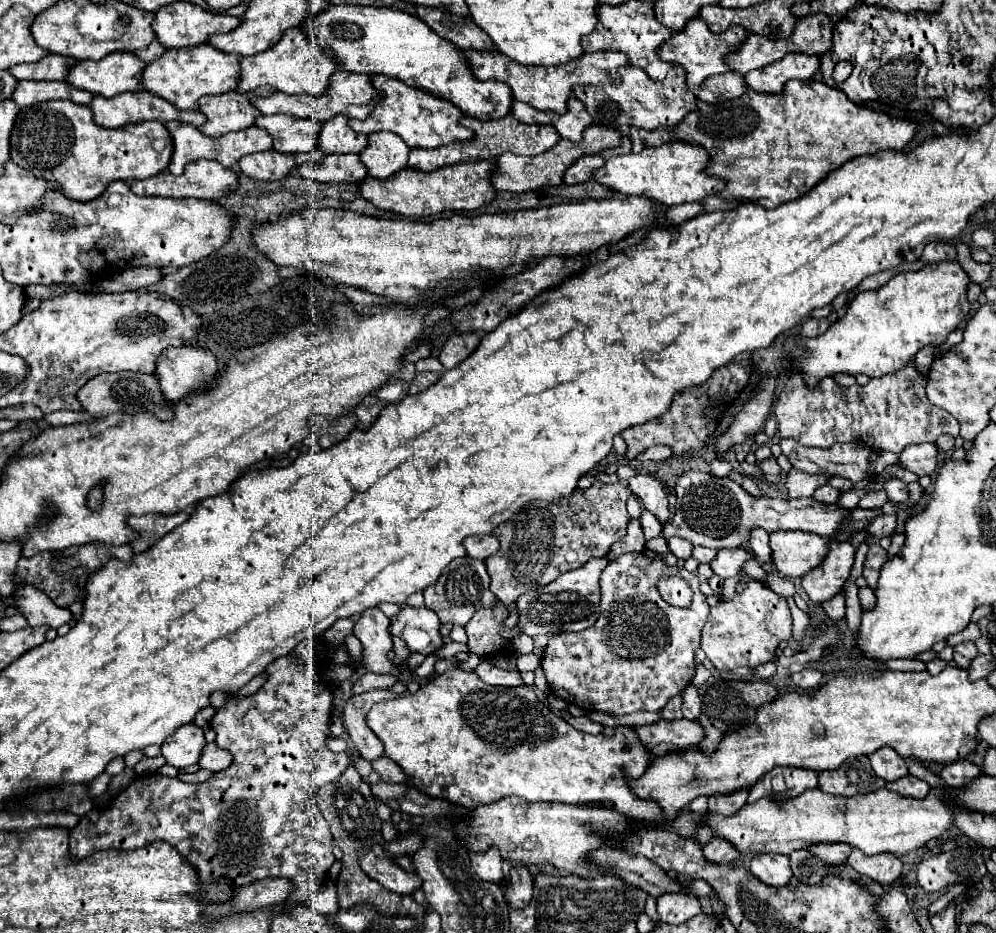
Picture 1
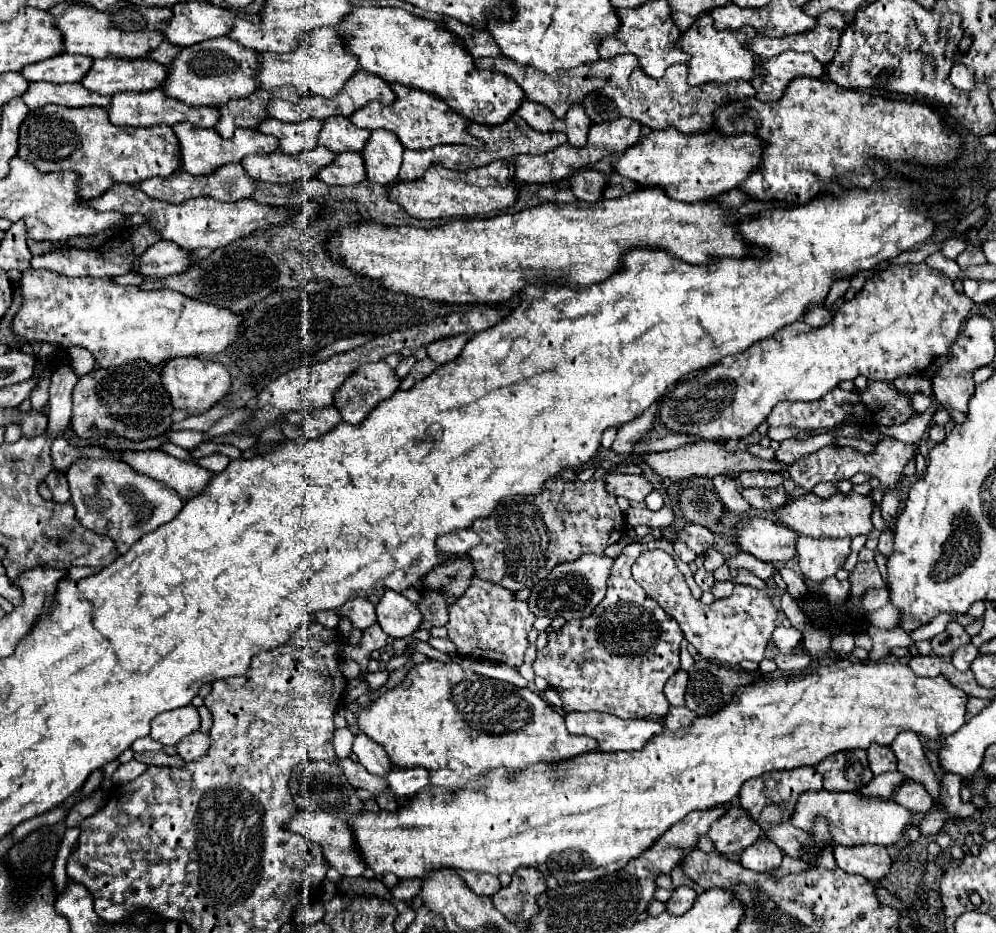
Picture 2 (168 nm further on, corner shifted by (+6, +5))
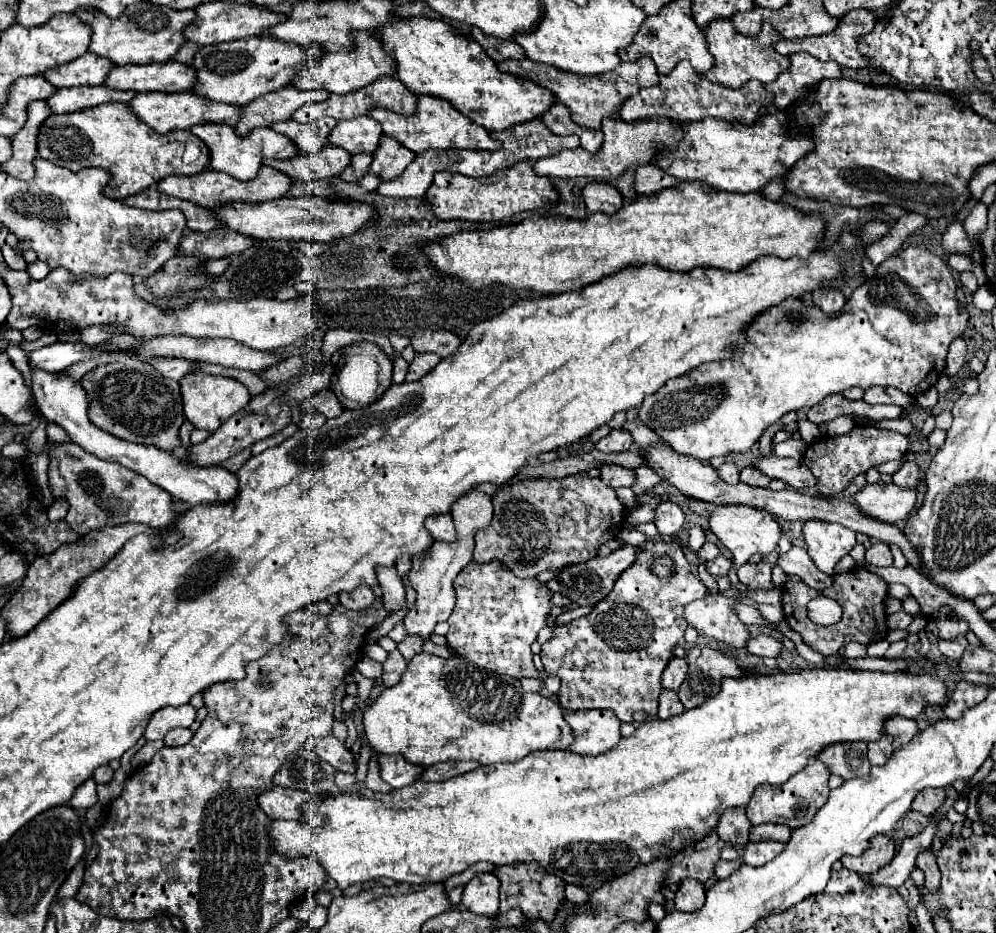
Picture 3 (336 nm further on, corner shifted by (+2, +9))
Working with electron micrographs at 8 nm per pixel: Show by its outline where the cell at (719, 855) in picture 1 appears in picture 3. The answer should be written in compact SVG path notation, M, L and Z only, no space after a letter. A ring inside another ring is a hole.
M739 806L725 810L725 814L719 818L715 828L715 832L723 842L729 842L737 848L749 844L749 830L751 830L751 822L745 816L745 808Z

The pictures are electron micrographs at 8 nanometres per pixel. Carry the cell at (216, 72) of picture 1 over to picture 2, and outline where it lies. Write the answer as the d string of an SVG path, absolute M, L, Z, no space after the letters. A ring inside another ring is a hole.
M215 38L201 42L197 46L183 48L175 62L169 66L169 78L163 84L163 92L171 98L177 98L189 106L223 106L229 100L247 98L257 86L259 72L259 54L241 46L229 38Z

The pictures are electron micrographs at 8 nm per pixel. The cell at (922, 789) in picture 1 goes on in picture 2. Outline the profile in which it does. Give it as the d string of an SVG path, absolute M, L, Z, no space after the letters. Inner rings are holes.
M913 780L905 782L905 784L897 790L895 802L901 804L901 806L905 806L907 810L911 810L911 812L915 812L915 814L925 814L925 812L929 812L931 806L933 806L933 798L931 798L931 794L925 790L925 786L921 786L919 782L913 782Z

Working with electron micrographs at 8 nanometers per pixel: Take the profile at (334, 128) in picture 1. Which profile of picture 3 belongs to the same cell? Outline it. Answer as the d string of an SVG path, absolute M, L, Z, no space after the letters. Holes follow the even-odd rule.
M357 116L337 122L329 134L329 144L345 148L349 154L373 152L379 144L381 124L369 116Z

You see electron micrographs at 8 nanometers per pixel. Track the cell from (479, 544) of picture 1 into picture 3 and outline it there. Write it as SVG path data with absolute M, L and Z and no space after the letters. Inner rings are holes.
M451 514L429 516L427 528L429 528L429 534L433 540L441 540L441 542L455 542L457 540L457 530L455 530Z

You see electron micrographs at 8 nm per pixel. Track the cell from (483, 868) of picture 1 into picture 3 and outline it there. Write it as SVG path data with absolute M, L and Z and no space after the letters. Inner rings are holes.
M477 872L471 882L465 884L463 900L471 912L495 916L499 910L499 880L493 872Z

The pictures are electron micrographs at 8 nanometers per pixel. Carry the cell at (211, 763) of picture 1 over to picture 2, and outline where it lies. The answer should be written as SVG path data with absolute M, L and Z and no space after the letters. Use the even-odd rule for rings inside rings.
M193 732L193 734L189 734L189 738L183 738L175 746L177 756L183 758L185 762L201 758L207 748L209 748L209 736L203 734L203 732Z

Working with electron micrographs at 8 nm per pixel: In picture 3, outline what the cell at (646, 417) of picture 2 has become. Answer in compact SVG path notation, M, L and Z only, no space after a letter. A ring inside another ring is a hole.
M611 430L605 438L601 438L595 448L601 452L625 452L633 446L633 438L629 430Z

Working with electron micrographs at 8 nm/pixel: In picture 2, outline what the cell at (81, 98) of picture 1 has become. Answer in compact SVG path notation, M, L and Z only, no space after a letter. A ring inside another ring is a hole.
M33 82L29 90L23 94L25 104L31 110L37 110L47 104L67 106L67 108L81 108L81 106L103 106L111 104L111 96L101 96L83 88L83 84L47 84L47 82Z

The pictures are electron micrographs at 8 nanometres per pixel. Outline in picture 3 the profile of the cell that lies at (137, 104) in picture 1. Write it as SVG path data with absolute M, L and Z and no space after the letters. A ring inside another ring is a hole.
M141 92L135 94L135 98L129 102L131 110L137 114L141 122L157 130L159 134L165 134L169 130L189 130L195 124L229 124L235 126L239 120L239 108L231 104L219 104L219 102L209 102L207 98L197 96L195 92Z

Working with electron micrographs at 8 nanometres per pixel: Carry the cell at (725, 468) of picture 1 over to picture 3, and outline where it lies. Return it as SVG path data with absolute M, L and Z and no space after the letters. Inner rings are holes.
M727 460L727 462L723 462L719 468L717 468L717 474L719 474L719 478L725 482L725 484L737 484L739 482L739 470L737 470L737 466L731 462L731 460Z

